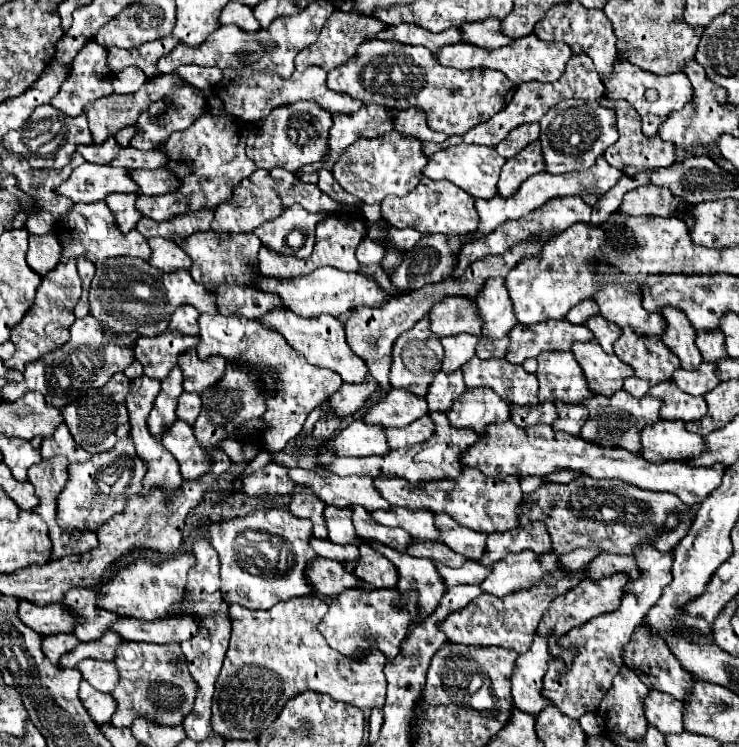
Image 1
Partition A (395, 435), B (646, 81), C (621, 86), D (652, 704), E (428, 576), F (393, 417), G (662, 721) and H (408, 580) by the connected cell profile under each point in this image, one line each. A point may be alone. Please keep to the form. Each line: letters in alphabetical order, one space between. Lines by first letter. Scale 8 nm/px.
A
B C
D G
E H
F

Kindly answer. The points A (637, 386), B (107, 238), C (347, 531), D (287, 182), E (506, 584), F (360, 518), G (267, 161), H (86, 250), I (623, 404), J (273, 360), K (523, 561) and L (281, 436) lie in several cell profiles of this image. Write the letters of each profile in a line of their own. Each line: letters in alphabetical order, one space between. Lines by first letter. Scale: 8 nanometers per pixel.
A
B H
C
D
E K
F
G
I
J L

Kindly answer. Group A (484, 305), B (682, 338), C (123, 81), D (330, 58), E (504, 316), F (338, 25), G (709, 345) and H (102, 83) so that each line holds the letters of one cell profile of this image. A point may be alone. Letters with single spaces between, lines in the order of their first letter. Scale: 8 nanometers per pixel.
A E
B
C
D F
G
H

